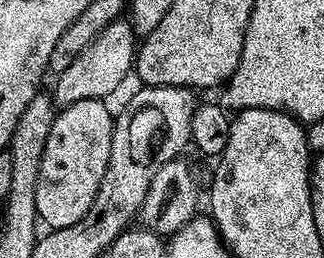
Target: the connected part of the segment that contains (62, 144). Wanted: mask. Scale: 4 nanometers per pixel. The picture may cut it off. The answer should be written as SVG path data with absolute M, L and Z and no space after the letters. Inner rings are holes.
M84 99L59 108L54 114L36 183L36 211L39 222L47 230L80 223L100 191L100 179L104 179L104 171L108 171L108 155L112 152L115 118L106 104L102 99Z

